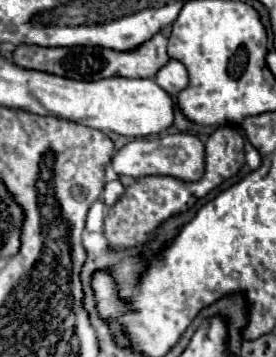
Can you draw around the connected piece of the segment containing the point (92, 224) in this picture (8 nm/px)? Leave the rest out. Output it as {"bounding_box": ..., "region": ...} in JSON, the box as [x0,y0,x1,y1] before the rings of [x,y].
{"bounding_box":[85,200,107,232],"region":[[[101,200],[96,201],[87,213],[87,224],[85,228],[89,232],[95,232],[95,230],[101,230],[103,228],[103,214],[106,214],[107,207]]]}

